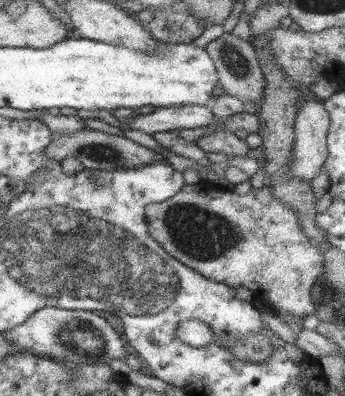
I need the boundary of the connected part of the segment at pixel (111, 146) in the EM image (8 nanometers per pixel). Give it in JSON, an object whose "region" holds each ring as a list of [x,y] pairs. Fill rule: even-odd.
{"region":[[[89,128],[79,130],[74,134],[53,132],[52,142],[47,146],[45,155],[60,162],[65,156],[75,156],[78,157],[78,160],[82,162],[86,169],[98,169],[108,172],[112,170],[136,170],[143,166],[150,166],[165,161],[168,163],[167,158],[162,153],[148,149],[131,139]]]}

